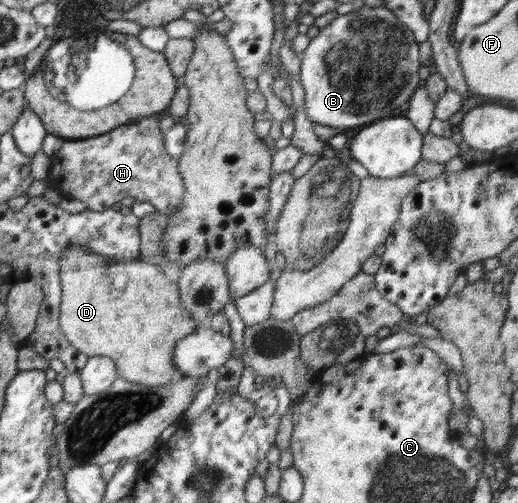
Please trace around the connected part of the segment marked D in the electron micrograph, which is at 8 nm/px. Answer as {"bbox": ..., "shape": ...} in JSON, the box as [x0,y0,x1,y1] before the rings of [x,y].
{"bbox":[58,246,200,386],"shape":[[[82,246],[65,247],[58,265],[62,284],[60,305],[60,328],[66,340],[88,358],[105,356],[116,364],[117,374],[126,381],[147,386],[161,386],[185,377],[174,367],[174,347],[183,337],[189,336],[200,326],[180,304],[177,283],[170,282],[164,274],[164,265],[159,260],[115,262],[114,265],[98,263],[98,254]]]}

